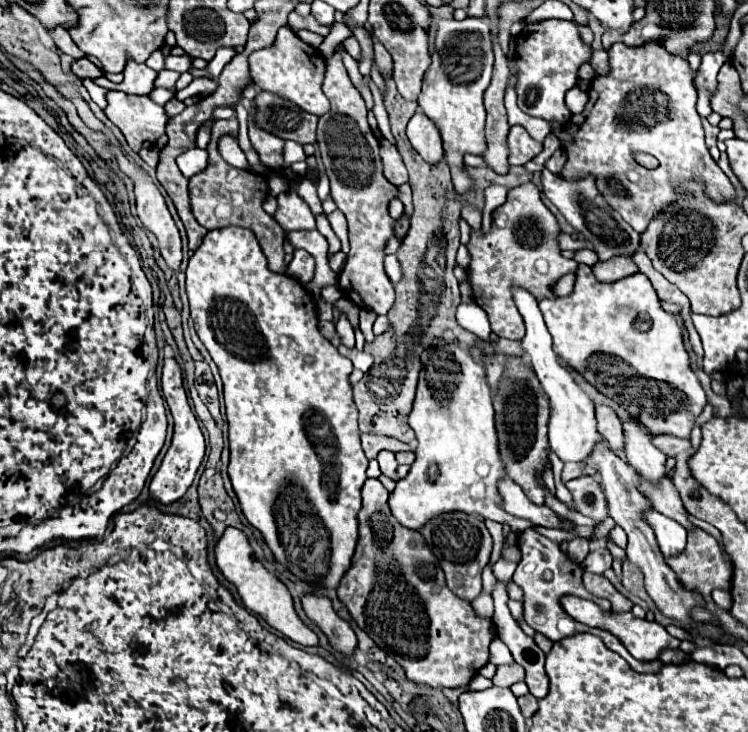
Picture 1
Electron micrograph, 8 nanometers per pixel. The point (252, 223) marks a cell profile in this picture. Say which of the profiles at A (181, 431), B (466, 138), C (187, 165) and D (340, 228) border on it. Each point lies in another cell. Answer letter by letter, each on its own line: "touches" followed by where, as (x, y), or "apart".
A: apart
B: apart
C: touches (205, 167)
D: apart

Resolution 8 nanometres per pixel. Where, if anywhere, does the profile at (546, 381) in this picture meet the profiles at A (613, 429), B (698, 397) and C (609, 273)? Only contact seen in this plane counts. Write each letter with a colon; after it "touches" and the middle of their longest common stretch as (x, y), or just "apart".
A: touches (595, 423)
B: touches (551, 338)
C: apart

